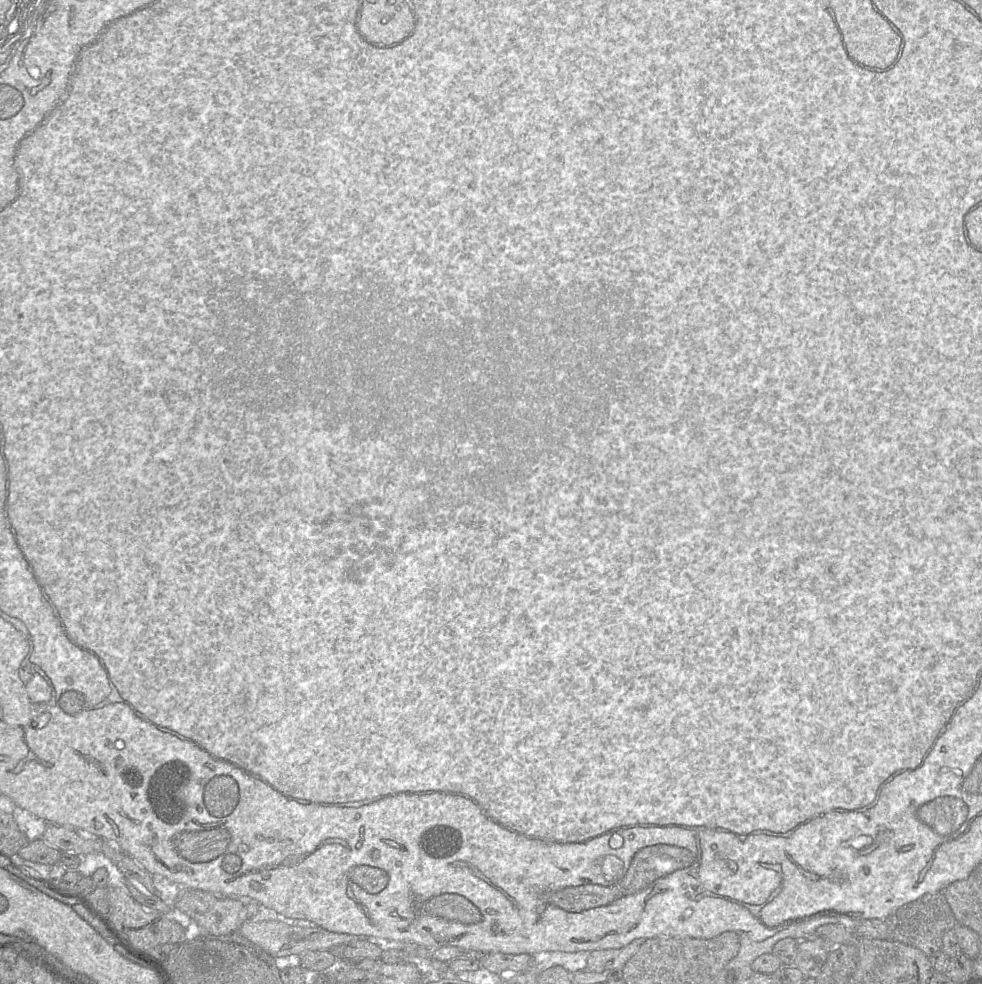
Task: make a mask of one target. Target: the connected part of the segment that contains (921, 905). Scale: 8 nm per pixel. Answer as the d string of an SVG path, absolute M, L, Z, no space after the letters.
M943 892L925 894L898 908L885 921L889 927L889 939L915 947L928 957L942 951L944 934L957 924Z

